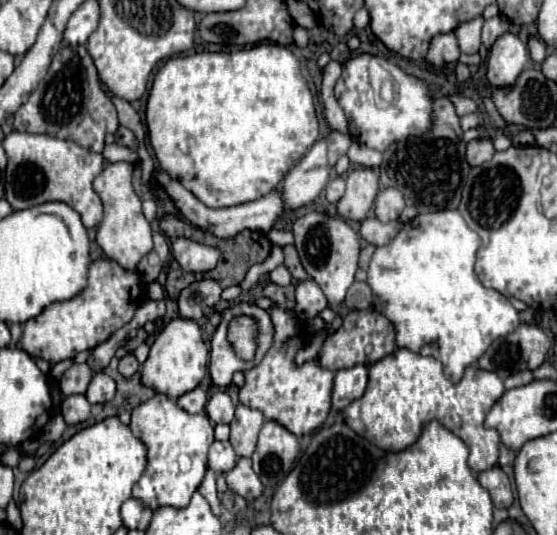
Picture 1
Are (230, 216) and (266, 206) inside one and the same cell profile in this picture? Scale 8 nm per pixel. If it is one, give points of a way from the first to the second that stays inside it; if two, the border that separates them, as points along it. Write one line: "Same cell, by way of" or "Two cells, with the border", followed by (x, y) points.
Same cell, by way of (248, 209)

